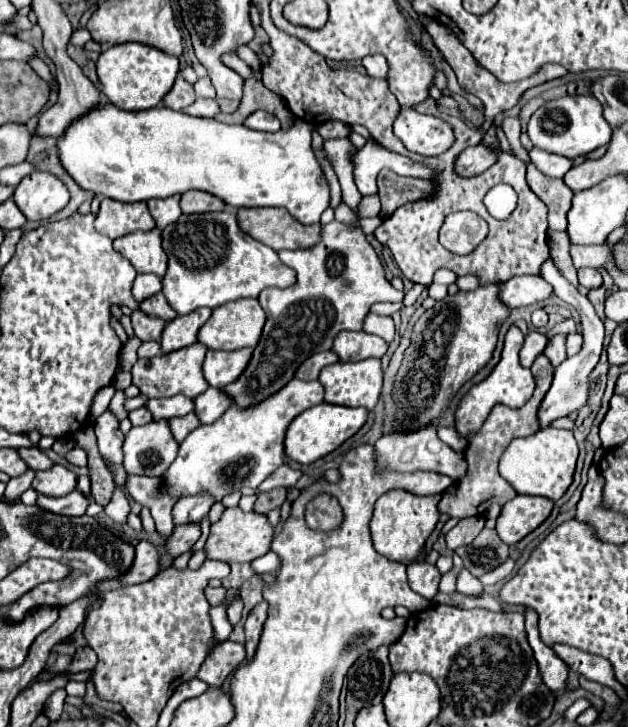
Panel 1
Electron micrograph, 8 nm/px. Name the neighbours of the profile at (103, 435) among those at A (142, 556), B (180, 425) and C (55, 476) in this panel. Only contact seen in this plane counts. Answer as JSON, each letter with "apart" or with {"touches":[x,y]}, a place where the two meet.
{"A":"apart","B":"apart","C":"apart"}

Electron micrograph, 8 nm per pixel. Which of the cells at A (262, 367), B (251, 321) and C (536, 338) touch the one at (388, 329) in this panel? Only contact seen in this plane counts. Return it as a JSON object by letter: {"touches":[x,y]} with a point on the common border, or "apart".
{"A":{"touches":[363,319]},"B":"apart","C":"apart"}

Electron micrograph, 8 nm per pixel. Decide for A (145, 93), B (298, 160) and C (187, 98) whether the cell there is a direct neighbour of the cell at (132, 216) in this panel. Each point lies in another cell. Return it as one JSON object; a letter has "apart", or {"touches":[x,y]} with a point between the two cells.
{"A":"apart","B":{"touches":[123,201]},"C":"apart"}

